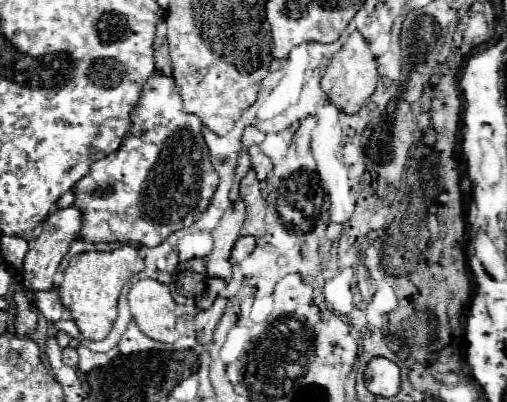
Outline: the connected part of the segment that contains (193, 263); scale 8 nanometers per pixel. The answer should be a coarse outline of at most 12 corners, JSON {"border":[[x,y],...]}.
{"border":[[202,258],[180,262],[178,272],[194,270],[206,274]]}

